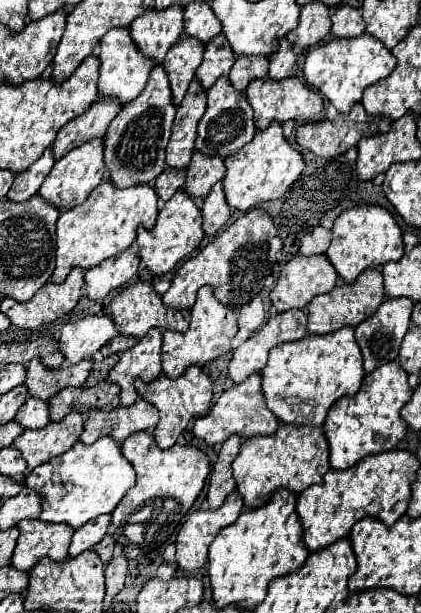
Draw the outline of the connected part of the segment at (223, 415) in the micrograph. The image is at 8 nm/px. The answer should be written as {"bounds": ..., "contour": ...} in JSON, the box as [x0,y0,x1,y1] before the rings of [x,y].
{"bounds":[193,372,279,446],"contour":[[[255,372],[251,374],[247,380],[243,380],[241,384],[235,384],[233,388],[225,390],[217,402],[213,404],[213,408],[195,420],[195,426],[193,426],[193,434],[201,440],[205,440],[207,444],[211,446],[217,446],[217,444],[223,444],[231,434],[239,434],[239,436],[245,436],[245,438],[251,438],[251,436],[259,436],[259,434],[273,434],[279,426],[279,420],[275,418],[273,412],[269,412],[269,408],[265,406],[265,394],[263,394],[263,380],[261,380],[261,374]]]}

